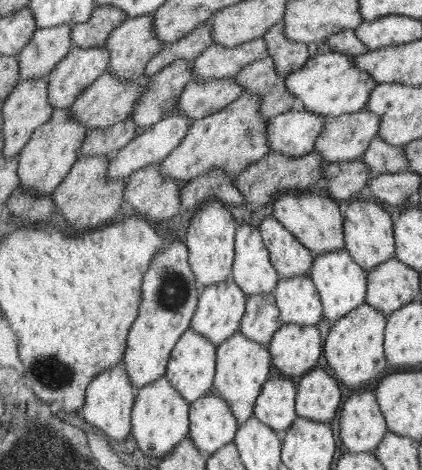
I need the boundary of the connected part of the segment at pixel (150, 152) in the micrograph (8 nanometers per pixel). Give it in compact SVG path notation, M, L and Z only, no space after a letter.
M175 114L160 120L159 123L152 124L151 127L140 129L135 138L126 147L121 148L111 156L109 167L107 168L108 179L128 180L132 174L141 168L151 166L154 163L159 164L183 142L183 139L187 136L187 131L191 128L191 123L190 118Z

